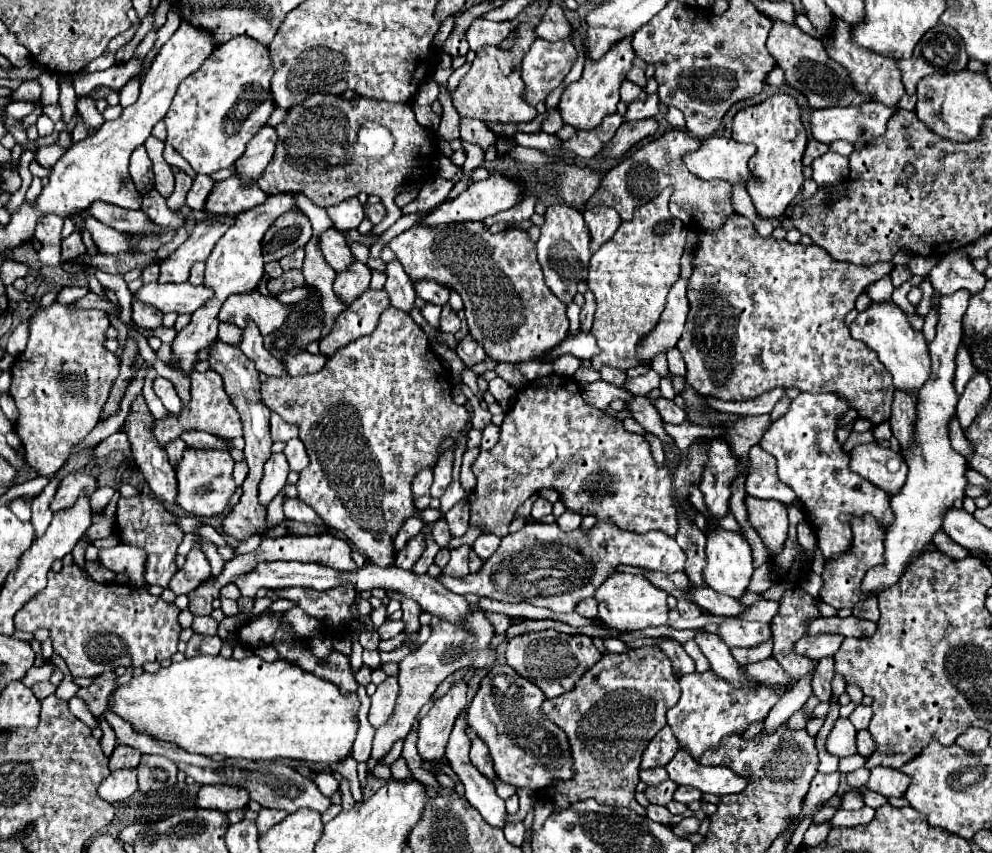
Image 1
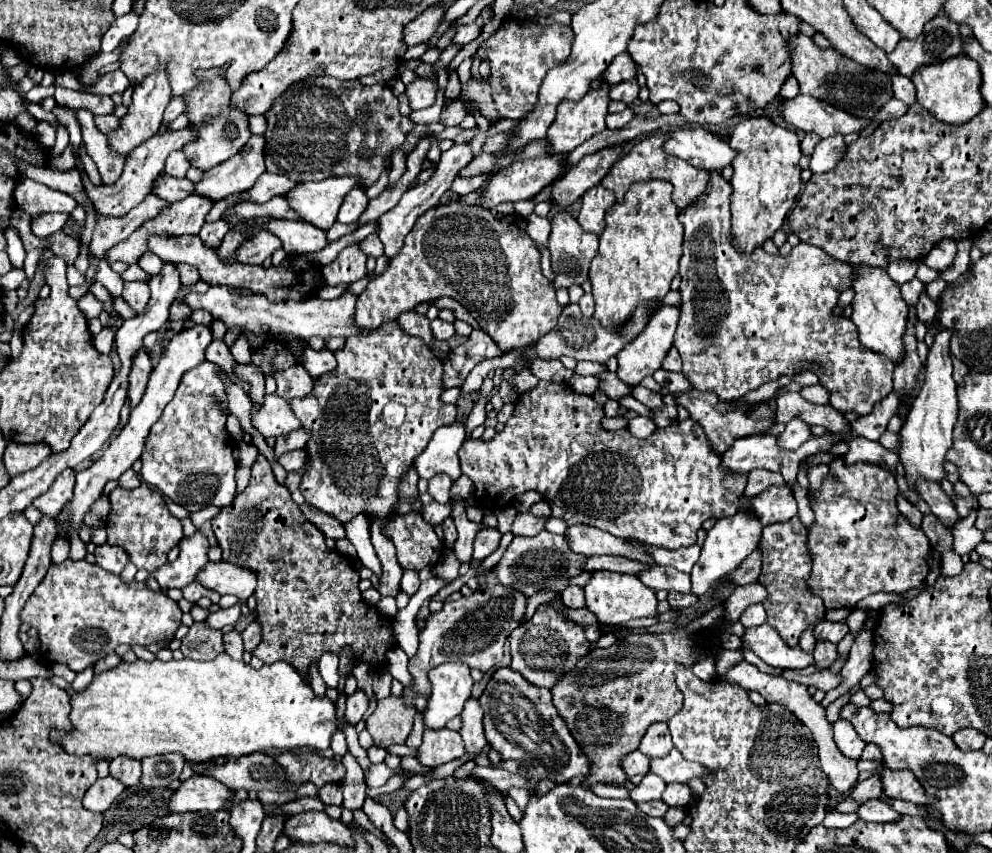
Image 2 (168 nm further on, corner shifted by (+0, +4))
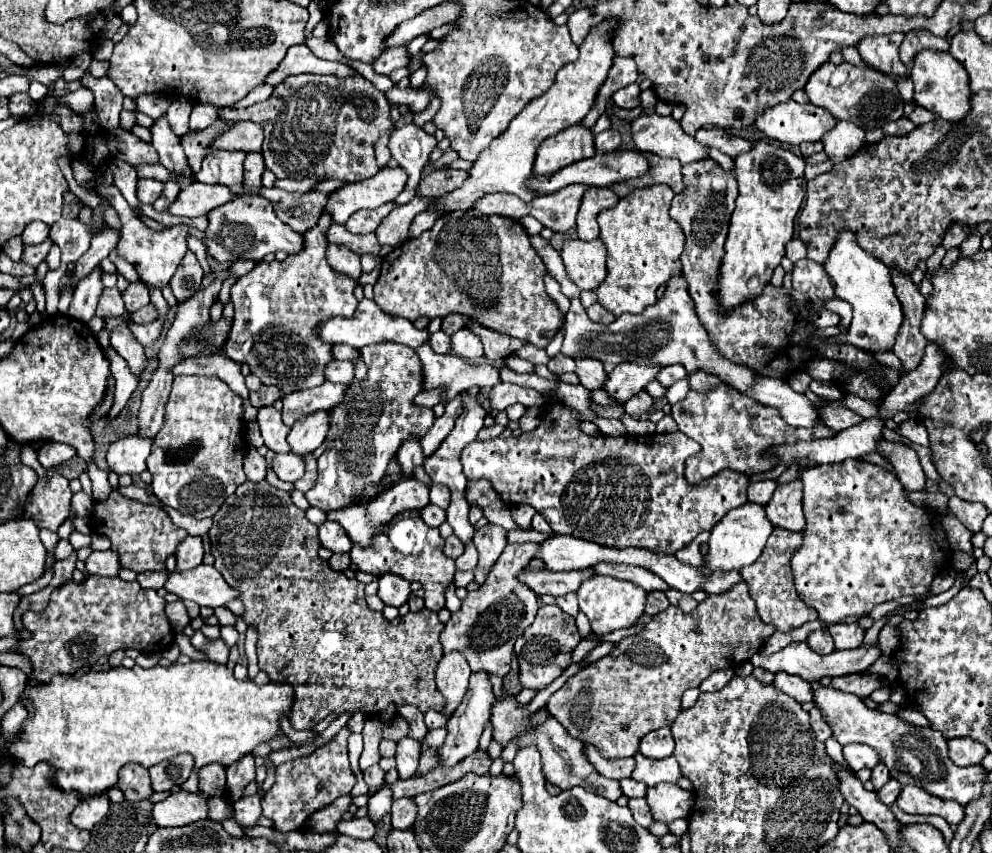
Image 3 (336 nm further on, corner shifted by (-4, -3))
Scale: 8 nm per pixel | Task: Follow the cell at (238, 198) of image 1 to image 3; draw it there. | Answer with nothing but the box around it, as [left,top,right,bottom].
[95,184,189,290]

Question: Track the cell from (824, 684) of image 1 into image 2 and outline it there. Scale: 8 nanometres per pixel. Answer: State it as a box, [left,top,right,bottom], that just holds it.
[813,641,837,669]

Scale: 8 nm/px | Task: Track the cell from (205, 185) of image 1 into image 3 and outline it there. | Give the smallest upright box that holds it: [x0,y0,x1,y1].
[137,180,163,204]

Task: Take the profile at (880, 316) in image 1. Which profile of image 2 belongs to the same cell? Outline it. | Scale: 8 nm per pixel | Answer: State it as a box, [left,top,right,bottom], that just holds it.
[851,265,909,363]

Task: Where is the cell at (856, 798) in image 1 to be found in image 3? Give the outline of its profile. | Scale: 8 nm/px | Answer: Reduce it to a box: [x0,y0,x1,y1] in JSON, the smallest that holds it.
[879,778,901,806]

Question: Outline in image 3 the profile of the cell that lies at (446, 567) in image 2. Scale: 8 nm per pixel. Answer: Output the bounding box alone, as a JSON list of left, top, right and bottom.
[445,584,461,613]

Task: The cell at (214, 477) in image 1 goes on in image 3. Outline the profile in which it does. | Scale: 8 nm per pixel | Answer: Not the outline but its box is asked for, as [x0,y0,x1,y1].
[147,376,247,518]

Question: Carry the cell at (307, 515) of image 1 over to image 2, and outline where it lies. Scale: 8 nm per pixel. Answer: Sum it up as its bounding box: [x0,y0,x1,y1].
[299,503,345,539]

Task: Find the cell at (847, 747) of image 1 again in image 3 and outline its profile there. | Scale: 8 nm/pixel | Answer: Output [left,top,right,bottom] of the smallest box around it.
[843,744,881,772]

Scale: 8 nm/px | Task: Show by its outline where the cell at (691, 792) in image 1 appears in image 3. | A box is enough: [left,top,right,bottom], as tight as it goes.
[645,782,693,822]

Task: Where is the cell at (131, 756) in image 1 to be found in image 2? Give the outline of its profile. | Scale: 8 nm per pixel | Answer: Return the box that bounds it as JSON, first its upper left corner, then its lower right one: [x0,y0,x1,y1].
[111,755,141,787]

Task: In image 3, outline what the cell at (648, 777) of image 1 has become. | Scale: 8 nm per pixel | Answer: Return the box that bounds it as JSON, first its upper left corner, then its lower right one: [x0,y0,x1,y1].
[583,744,633,780]

